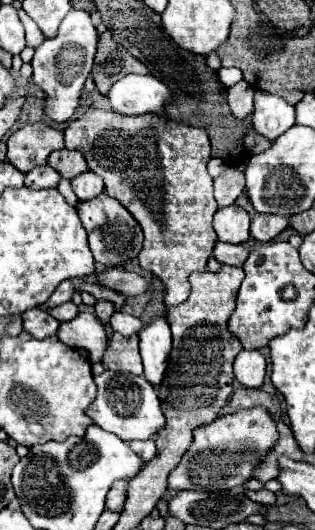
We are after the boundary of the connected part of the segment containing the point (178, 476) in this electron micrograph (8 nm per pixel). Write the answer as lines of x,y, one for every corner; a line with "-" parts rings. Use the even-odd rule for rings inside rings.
254,407
248,411
236,411
232,415
222,415
216,421
198,427
194,431
194,443
184,453
178,467
168,475
168,489
170,491
226,491
240,487
244,481
250,479
252,469
258,461
266,455
266,451
278,439
276,421
272,415
262,409

